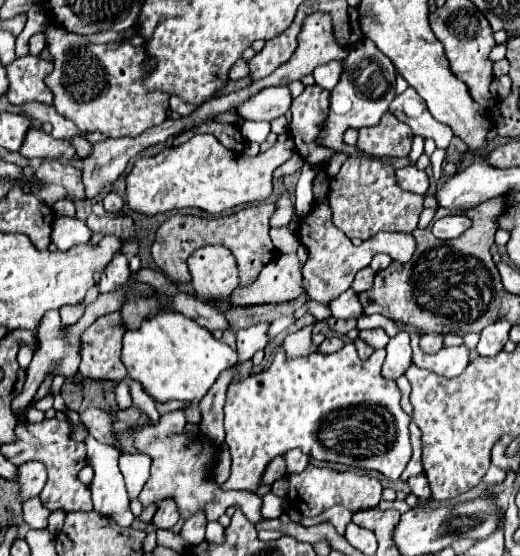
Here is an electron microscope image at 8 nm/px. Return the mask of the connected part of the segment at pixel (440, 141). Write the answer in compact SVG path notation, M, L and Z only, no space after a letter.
M408 87L404 93L400 93L390 103L390 113L394 113L402 123L410 125L414 135L432 137L440 149L446 149L450 139L454 137L454 133L448 125L436 121L428 113L428 107L424 105L424 99L412 87Z

